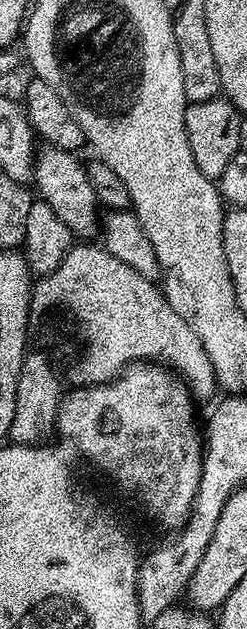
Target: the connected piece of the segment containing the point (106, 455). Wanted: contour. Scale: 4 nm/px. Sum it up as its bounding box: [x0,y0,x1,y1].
[57,361,205,531]

